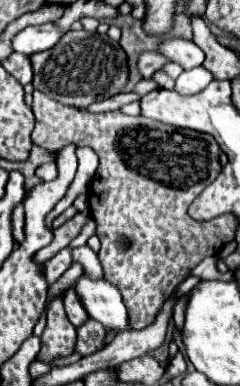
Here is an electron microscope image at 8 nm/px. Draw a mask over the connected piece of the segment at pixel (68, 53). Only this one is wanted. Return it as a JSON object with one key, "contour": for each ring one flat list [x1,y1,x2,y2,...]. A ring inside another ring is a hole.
{"contour":[[66,32,62,40,40,54,30,56,34,66,34,88,52,96,56,102,74,106,74,108,88,108,94,102,112,98,122,92,128,82,128,56,122,46,110,44,110,40,100,36,98,32]]}

